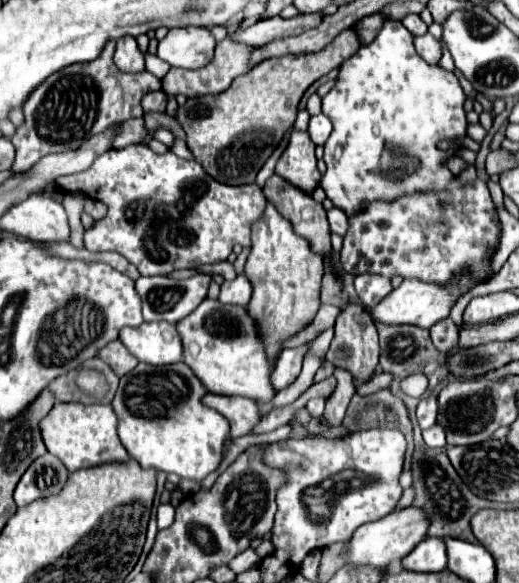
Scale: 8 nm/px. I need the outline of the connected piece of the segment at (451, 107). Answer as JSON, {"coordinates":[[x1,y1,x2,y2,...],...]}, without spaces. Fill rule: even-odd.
{"coordinates":[[387,20,375,40,369,46,361,46,339,70,339,78,335,86,323,96,323,112,333,122,333,132,329,140,325,142,325,164,327,172,321,180,321,186,327,194,327,198,345,210,347,216,353,216,359,212,363,202,373,200,389,200,399,198,401,194,409,194,413,190,431,190,447,186,453,174,443,164,445,158,453,154,459,146,453,146,449,152,437,150,439,140,451,140,465,134,467,120,465,120,465,92,453,72,447,72,439,66,431,66,425,60,419,58,413,46,413,34,395,20],[387,146,399,148,407,162,413,166,409,170,401,170,399,176,393,176,389,172,379,170,381,154]]}

